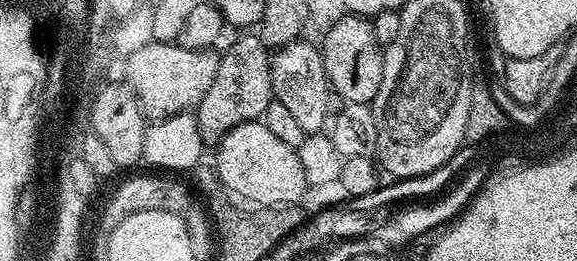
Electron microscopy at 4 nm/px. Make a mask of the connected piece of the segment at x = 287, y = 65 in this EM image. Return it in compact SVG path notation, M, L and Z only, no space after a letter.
M293 41L274 53L270 63L273 97L290 111L306 135L318 135L326 127L329 118L326 101L331 89L320 49L315 44L303 41Z

